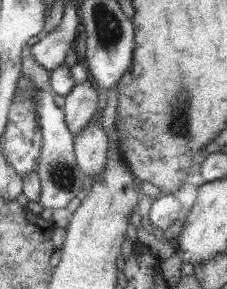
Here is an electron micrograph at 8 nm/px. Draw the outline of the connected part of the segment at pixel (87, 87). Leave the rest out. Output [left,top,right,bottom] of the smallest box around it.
[63,78,98,137]

